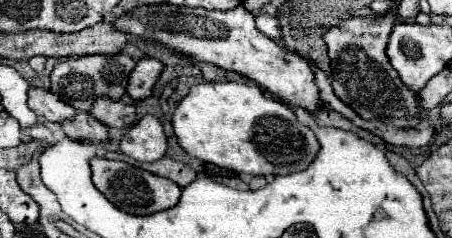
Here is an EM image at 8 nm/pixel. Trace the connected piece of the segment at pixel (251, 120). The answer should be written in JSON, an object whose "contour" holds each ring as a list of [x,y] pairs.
{"contour":[[[204,82],[190,90],[190,94],[180,102],[174,112],[174,134],[180,146],[194,158],[220,168],[234,170],[238,174],[250,176],[270,176],[270,174],[292,174],[306,170],[318,156],[318,140],[308,126],[302,126],[296,114],[258,86],[238,84],[238,82]]]}

